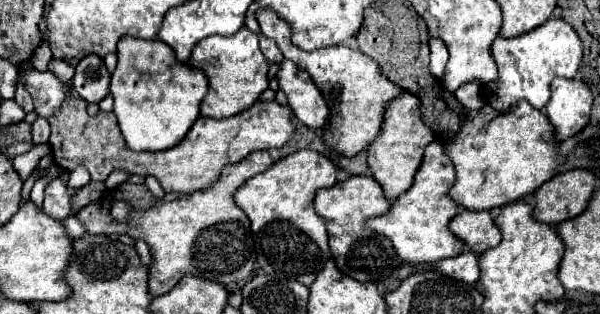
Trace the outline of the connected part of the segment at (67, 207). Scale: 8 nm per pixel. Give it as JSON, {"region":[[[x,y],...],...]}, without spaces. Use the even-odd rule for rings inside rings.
{"region":[[[55,178],[53,182],[49,182],[49,186],[45,188],[45,202],[43,202],[43,210],[57,218],[57,220],[65,220],[67,216],[73,214],[73,204],[71,204],[71,194],[67,190],[67,186],[63,184],[61,178]]]}

